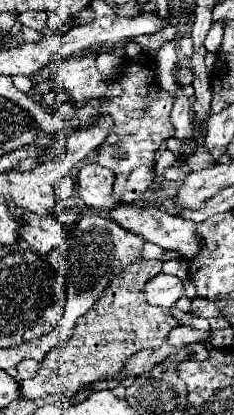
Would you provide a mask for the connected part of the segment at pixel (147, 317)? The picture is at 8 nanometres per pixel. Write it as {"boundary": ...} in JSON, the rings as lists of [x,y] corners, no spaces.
{"boundary":[[[165,251],[163,257],[153,261],[135,261],[133,265],[127,265],[117,277],[113,277],[109,287],[95,299],[93,307],[77,319],[73,335],[45,355],[37,375],[29,381],[19,381],[21,397],[37,399],[47,395],[59,395],[73,399],[89,383],[121,371],[125,361],[137,351],[149,347],[155,349],[163,341],[167,341],[169,331],[179,323],[169,309],[155,309],[147,305],[143,297],[143,287],[151,277],[161,273],[161,265],[165,261],[179,257],[181,255],[177,251]]]}

